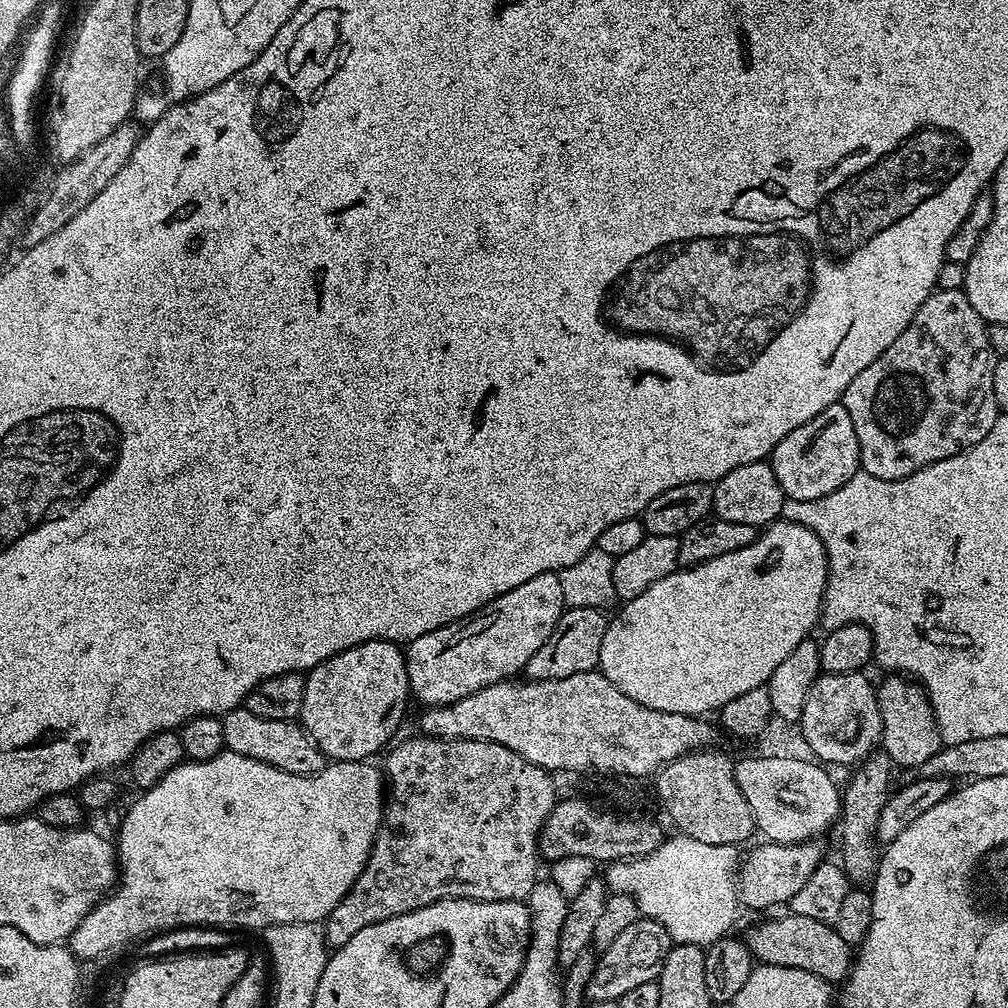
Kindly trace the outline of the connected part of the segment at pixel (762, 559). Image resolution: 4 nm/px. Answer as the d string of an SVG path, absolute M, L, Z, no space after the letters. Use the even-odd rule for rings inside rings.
M781 518L767 525L757 535L756 540L750 542L750 546L742 546L742 550L722 554L704 564L697 564L695 568L680 568L671 572L666 578L658 578L658 582L654 582L654 586L642 590L642 594L638 594L638 598L623 601L622 607L624 609L616 617L613 615L609 619L608 629L602 638L599 671L603 672L606 678L610 678L610 682L614 682L614 686L618 686L618 690L622 690L622 694L634 698L634 702L647 708L666 710L670 714L698 717L708 714L704 712L715 713L723 704L730 702L730 698L738 698L738 694L746 694L746 690L765 687L770 674L774 674L774 670L778 670L779 664L785 658L790 658L790 650L794 650L794 646L803 642L811 633L808 631L812 627L814 629L817 627L827 581L828 559L818 534L814 534L812 528Z

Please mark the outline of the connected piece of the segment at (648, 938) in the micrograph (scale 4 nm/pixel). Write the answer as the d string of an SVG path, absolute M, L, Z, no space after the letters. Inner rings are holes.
M641 918L630 922L630 926L622 930L622 935L599 953L594 978L590 978L587 986L587 999L617 1001L622 998L622 994L642 986L642 982L656 980L672 945L673 940L658 921Z

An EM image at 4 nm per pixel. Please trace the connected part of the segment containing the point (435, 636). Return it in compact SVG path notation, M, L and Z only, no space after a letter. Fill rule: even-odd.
M554 572L534 574L530 582L514 586L514 590L494 598L472 615L450 622L438 630L430 630L422 634L422 638L407 641L404 661L411 695L415 699L417 696L428 708L444 708L500 680L513 679L517 674L523 673L530 658L534 658L534 654L541 648L542 642L550 638L554 626L558 626L558 618L565 611L559 575Z

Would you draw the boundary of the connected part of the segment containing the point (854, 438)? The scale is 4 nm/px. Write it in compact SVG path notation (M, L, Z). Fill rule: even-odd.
M837 402L826 406L822 414L810 418L798 430L790 430L782 442L772 452L770 463L774 470L774 478L778 478L778 486L782 486L785 497L790 500L809 500L810 498L822 498L838 486L842 486L860 468L860 447L858 446L858 434L854 434L854 422L850 422L850 414L843 402Z

